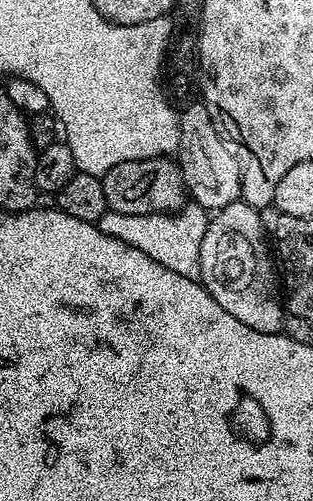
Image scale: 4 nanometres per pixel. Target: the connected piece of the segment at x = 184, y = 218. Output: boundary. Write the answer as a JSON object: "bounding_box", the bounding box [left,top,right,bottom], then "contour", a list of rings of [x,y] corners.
{"bounding_box":[95,203,210,279],"contour":[[[186,203],[177,212],[172,213],[117,214],[106,211],[95,224],[99,231],[103,231],[103,235],[111,235],[111,239],[119,239],[143,251],[143,255],[155,259],[155,263],[163,263],[167,271],[197,279],[201,276],[199,251],[210,220],[210,214],[204,207]]]}

